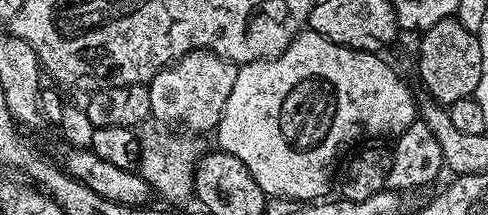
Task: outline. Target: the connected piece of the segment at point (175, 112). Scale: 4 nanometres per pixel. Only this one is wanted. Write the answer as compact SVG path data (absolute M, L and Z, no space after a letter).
M190 51L150 80L150 114L162 123L183 123L190 131L213 132L222 119L237 77L238 67L228 60L210 51Z

